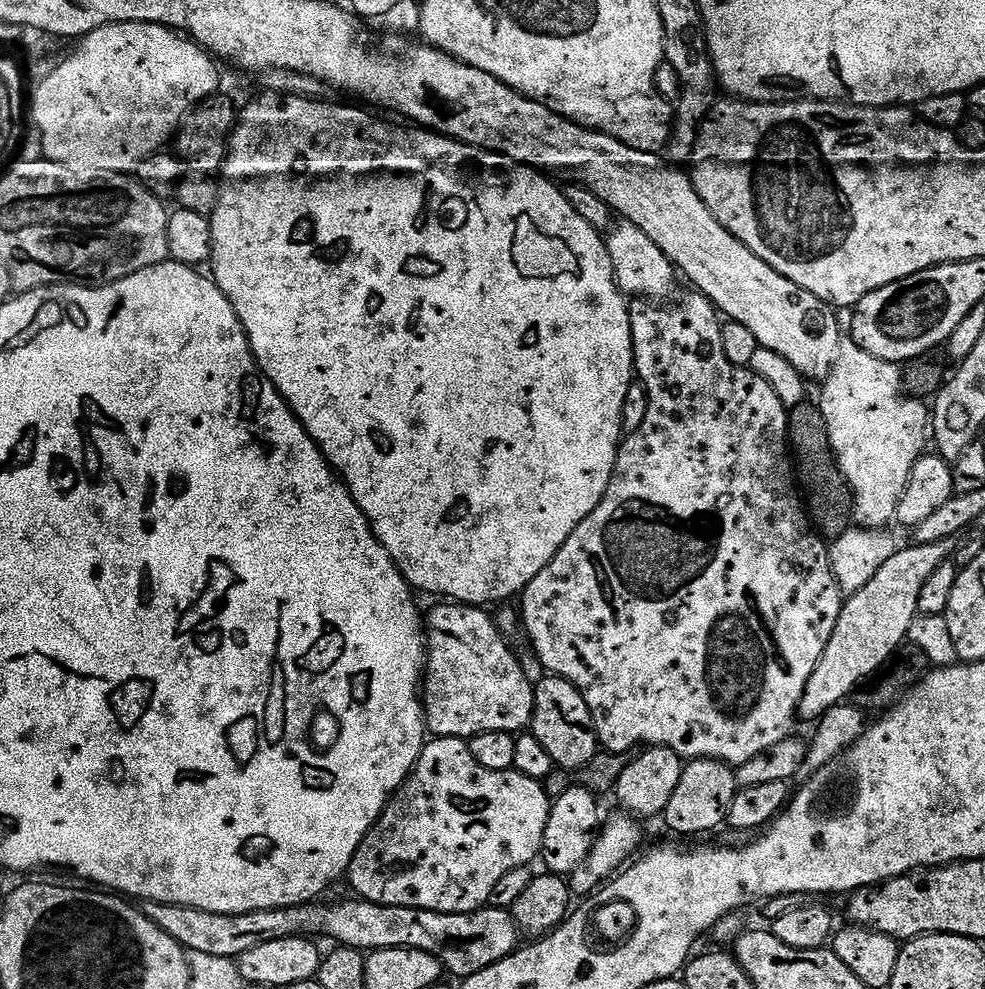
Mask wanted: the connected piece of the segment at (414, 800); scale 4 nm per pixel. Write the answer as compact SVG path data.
M441 736L429 739L425 743L424 749L421 750L420 757L416 759L416 766L412 769L411 776L405 780L403 786L396 789L394 795L384 805L384 812L376 819L372 829L364 835L364 841L358 846L350 869L351 887L353 889L364 888L364 892L368 892L368 884L372 884L372 892L368 892L368 896L376 896L376 904L386 906L406 906L446 914L477 912L479 908L488 904L494 886L498 886L498 882L502 882L506 873L515 871L512 864L517 864L520 868L520 860L528 861L528 856L532 856L532 852L537 852L536 844L544 844L544 841L540 839L540 828L546 828L549 807L550 799L544 792L544 785L541 781L532 780L529 776L523 776L515 770L506 772L486 770L486 766L482 766L474 758L467 739L459 736Z

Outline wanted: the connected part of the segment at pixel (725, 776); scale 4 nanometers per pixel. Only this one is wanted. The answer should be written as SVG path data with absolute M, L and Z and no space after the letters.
M699 759L683 765L681 781L672 792L662 813L672 832L680 836L696 836L699 832L712 832L725 823L728 808L736 796L736 773L729 765L718 760Z

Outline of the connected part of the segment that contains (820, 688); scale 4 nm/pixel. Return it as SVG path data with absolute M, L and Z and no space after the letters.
M952 537L936 543L912 544L910 548L899 549L892 558L884 562L878 574L870 578L865 591L845 601L839 620L835 623L834 634L831 635L814 674L810 674L810 682L806 682L804 691L807 696L820 696L820 709L824 713L846 701L844 699L847 696L849 699L858 685L877 671L876 660L887 661L897 651L896 646L904 639L909 639L912 623L919 611L917 602L922 587L935 570L952 558L958 542L957 537Z

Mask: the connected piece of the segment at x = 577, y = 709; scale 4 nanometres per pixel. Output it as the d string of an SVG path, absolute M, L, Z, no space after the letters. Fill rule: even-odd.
M551 674L535 685L536 705L532 711L530 735L550 754L553 765L560 770L579 770L594 758L598 751L598 738L592 715L586 706L583 693L561 676ZM573 768L573 769L572 769Z

